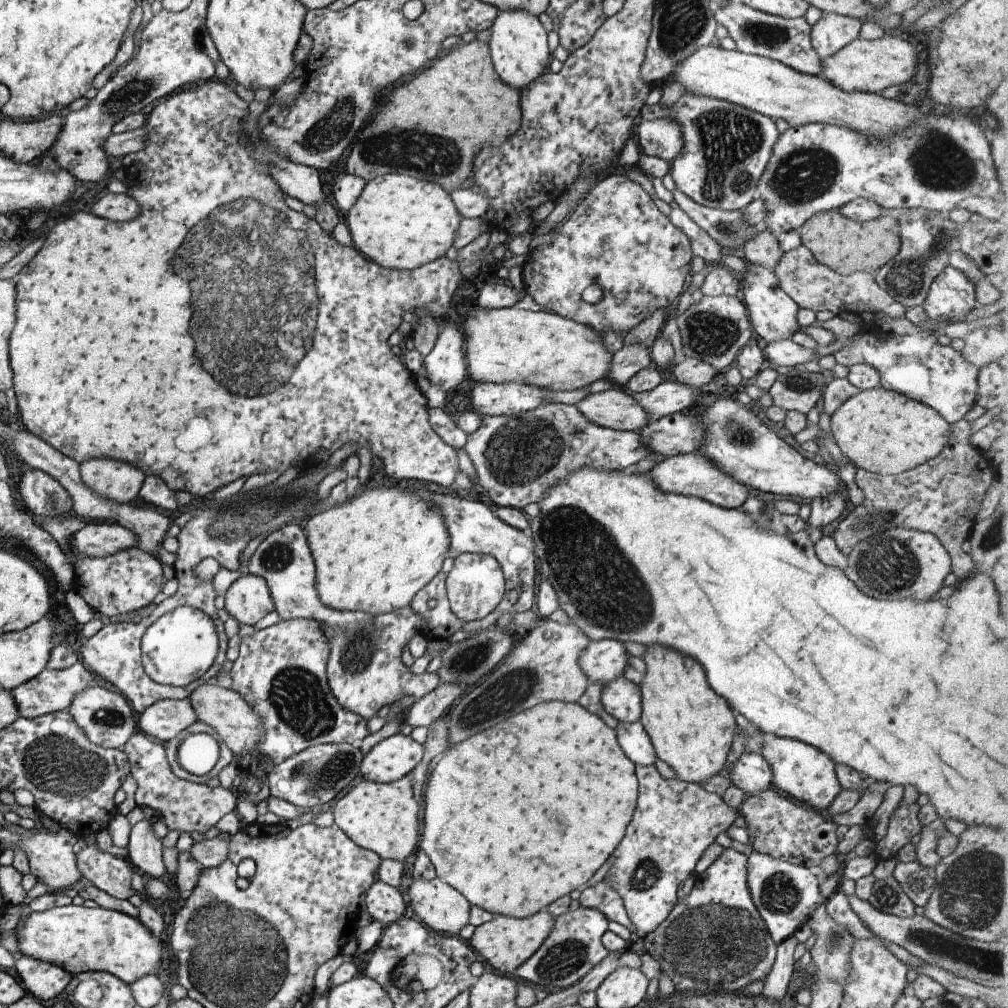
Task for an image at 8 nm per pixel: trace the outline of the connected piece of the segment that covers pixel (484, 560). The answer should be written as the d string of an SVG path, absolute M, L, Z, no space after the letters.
M461 553L454 559L445 586L454 616L463 621L476 622L490 614L500 604L505 591L505 576L499 562L493 556Z

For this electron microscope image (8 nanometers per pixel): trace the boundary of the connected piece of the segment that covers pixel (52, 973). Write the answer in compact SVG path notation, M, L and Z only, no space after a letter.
M18 955L15 962L18 976L26 990L39 999L48 1000L68 988L73 974L55 965L29 956Z

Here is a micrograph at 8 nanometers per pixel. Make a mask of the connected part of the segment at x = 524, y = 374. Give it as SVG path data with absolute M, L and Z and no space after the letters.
M518 307L469 310L461 328L465 335L465 364L468 378L478 383L526 383L548 391L576 390L604 379L613 355L606 352L603 338L592 327L578 324L555 312L531 311Z

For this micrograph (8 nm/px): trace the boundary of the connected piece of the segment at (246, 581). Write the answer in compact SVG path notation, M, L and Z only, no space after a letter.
M239 577L225 594L226 612L239 624L255 625L275 610L268 583L262 577Z

